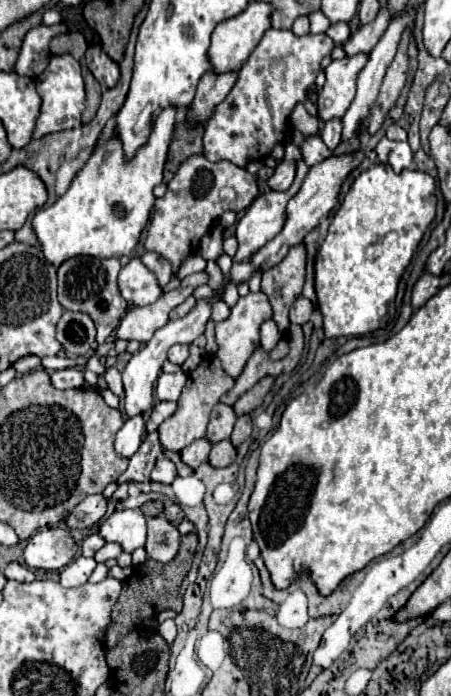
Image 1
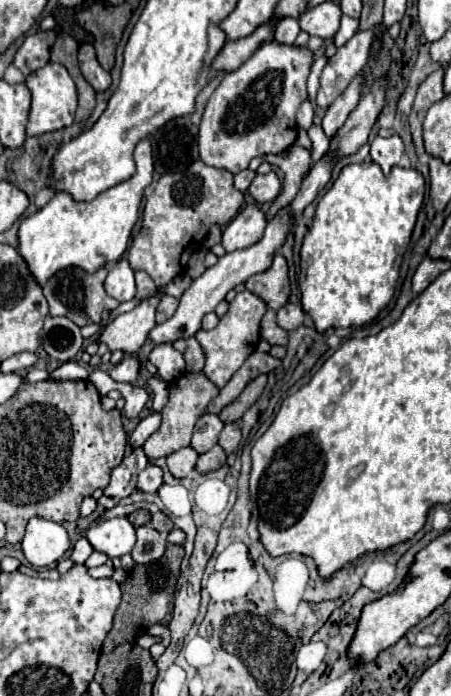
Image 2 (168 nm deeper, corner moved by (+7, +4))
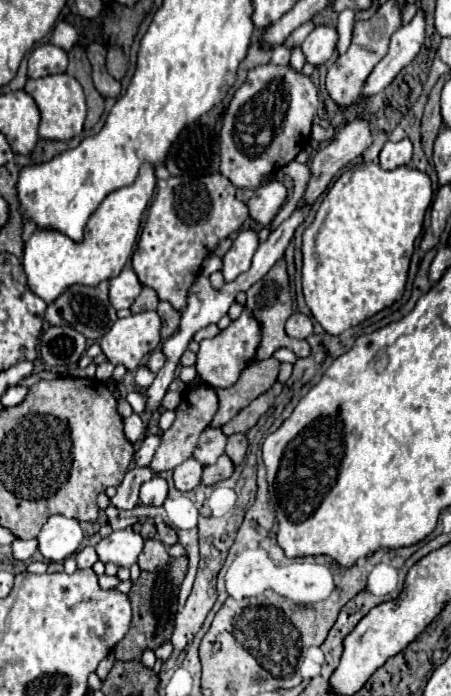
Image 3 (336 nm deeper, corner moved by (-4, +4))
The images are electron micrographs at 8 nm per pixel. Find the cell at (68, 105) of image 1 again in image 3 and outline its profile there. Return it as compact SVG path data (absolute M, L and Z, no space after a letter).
M52 74L44 78L28 78L24 90L36 100L42 122L40 122L40 136L50 140L70 140L72 136L82 132L82 124L86 120L86 100L80 82L70 74Z

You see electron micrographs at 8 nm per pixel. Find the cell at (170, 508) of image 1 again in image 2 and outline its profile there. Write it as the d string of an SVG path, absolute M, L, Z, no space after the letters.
M153 512L153 516L151 516L151 526L157 530L157 532L161 532L161 534L169 534L171 530L173 530L173 522L163 514L163 512Z

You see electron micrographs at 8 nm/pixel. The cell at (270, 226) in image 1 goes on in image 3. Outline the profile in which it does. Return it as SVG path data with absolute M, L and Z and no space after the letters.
M246 228L234 238L232 248L224 256L222 274L224 274L226 282L232 282L238 274L242 274L250 268L252 256L258 250L258 246L260 246L260 240L258 240L258 232L254 228Z

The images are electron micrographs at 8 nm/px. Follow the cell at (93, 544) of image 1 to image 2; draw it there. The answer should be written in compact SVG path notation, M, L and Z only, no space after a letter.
M79 538L79 540L75 542L75 546L73 546L71 560L73 560L75 564L85 564L85 560L91 556L91 552L93 552L93 548L91 548L91 544L87 542L87 538Z

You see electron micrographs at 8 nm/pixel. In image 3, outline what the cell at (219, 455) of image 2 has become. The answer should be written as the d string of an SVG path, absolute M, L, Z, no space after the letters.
M222 454L214 464L210 464L210 466L204 468L202 484L216 484L216 482L220 482L224 478L230 478L232 472L234 472L232 460L226 454Z

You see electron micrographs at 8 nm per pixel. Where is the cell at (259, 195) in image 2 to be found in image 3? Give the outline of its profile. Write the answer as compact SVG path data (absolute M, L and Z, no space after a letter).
M272 178L270 182L266 182L264 186L256 188L252 198L248 200L248 208L250 208L250 216L258 222L258 224L268 224L280 210L280 206L286 200L286 186Z

